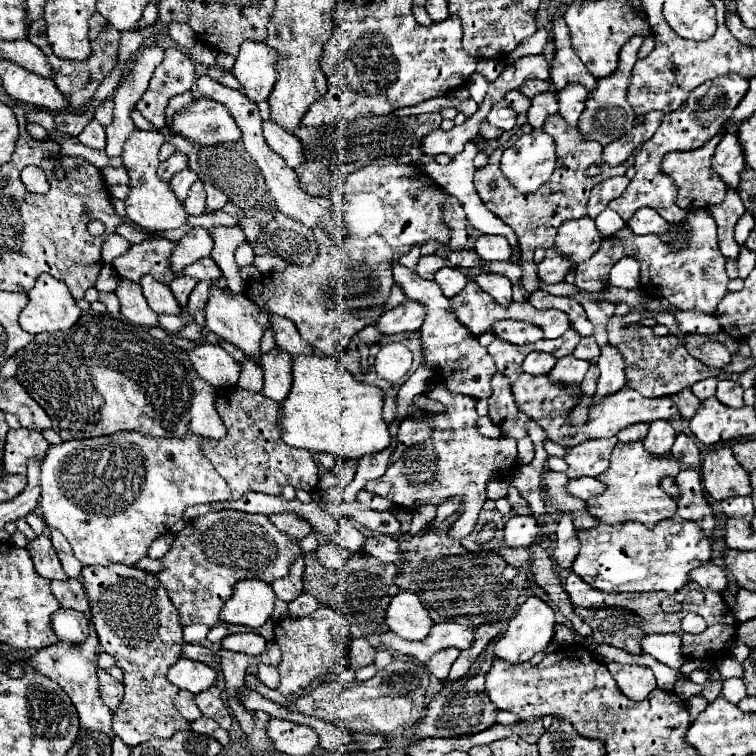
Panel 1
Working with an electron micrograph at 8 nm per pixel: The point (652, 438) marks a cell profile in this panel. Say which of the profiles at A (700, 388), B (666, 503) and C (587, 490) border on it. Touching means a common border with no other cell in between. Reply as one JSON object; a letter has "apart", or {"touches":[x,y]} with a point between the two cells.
{"A":"apart","B":{"touches":[649,451]},"C":"apart"}

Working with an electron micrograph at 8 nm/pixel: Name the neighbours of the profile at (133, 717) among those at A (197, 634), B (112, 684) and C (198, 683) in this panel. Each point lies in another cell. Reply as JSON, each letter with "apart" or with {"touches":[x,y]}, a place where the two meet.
{"A":{"touches":[182,635]},"B":{"touches":[122,697]},"C":{"touches":[167,676]}}

